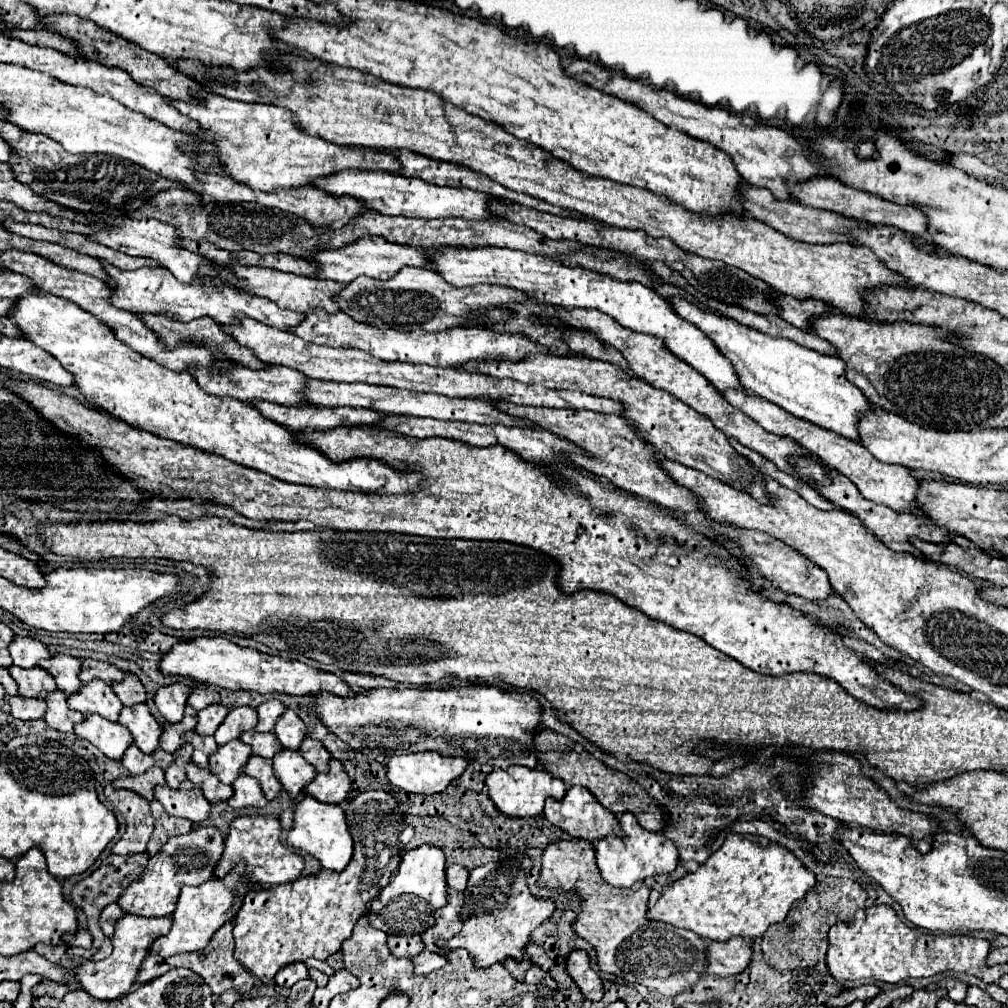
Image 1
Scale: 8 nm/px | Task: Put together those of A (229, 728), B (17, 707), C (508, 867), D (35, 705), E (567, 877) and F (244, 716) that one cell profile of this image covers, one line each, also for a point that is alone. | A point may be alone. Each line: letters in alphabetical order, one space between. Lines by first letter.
A F
B D
C
E

